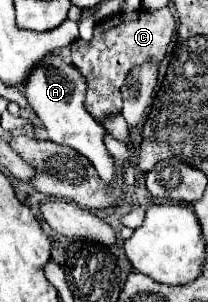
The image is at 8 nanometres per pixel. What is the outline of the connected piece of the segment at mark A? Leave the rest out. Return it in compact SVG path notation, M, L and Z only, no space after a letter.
M52 52L52 56L46 56L46 60L38 64L38 68L34 68L34 72L30 72L30 76L26 78L24 94L36 116L46 126L48 138L56 144L74 148L76 152L86 156L98 170L100 178L112 186L116 170L114 170L114 158L108 154L104 146L106 130L84 108L86 78L72 66L72 62L64 60L62 52Z

